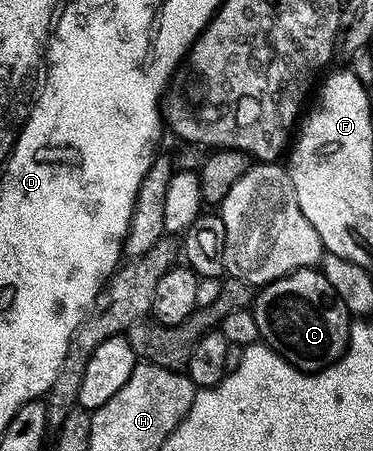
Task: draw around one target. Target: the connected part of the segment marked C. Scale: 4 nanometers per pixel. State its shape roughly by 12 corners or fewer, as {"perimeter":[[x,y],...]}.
{"perimeter":[[318,267],[254,293],[259,339],[300,372],[346,354],[353,317]]}

